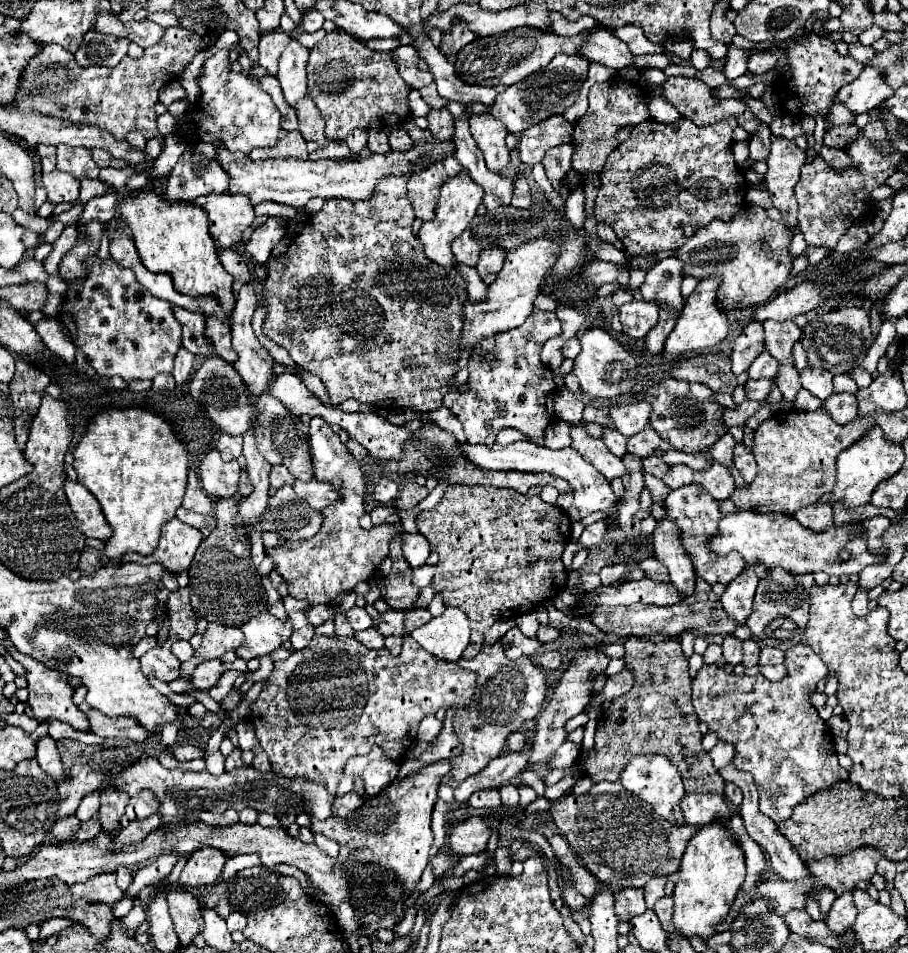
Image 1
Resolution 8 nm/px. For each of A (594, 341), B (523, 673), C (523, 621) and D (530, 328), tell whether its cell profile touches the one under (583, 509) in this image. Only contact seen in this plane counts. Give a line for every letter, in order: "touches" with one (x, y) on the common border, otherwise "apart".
A: apart
B: apart
C: apart
D: touches (481, 443)

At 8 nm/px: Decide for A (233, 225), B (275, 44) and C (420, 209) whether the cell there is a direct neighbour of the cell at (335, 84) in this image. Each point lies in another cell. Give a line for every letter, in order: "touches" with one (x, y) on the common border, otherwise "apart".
A: apart
B: apart
C: apart

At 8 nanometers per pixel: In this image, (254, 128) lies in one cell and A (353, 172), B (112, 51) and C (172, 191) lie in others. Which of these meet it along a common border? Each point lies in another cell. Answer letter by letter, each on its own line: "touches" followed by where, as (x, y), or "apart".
A: touches (231, 149)
B: apart
C: touches (201, 140)

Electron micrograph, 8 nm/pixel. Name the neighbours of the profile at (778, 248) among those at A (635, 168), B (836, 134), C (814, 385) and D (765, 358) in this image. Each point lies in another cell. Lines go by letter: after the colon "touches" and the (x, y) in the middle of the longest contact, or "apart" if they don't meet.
A: touches (707, 225)
B: apart
C: apart
D: apart

